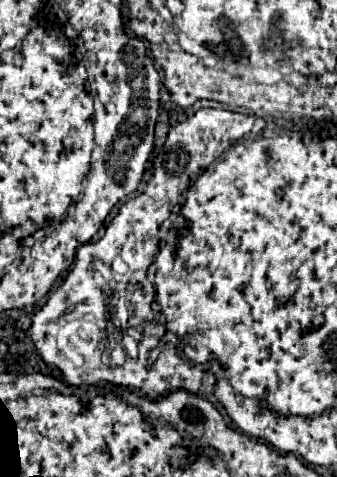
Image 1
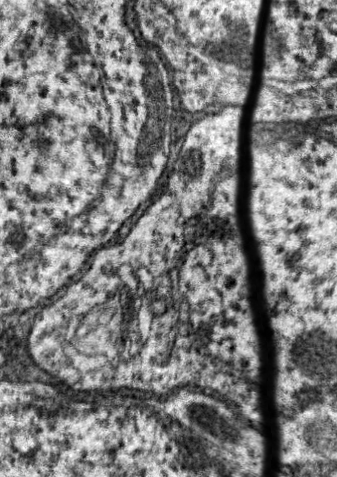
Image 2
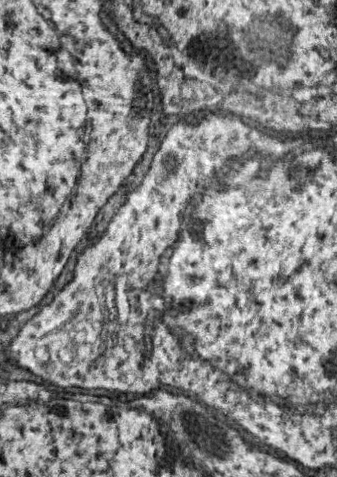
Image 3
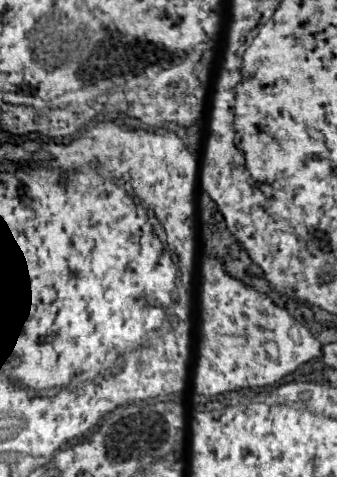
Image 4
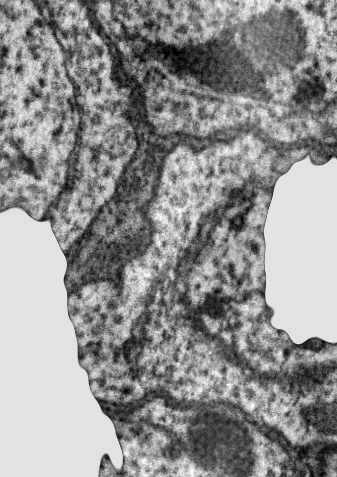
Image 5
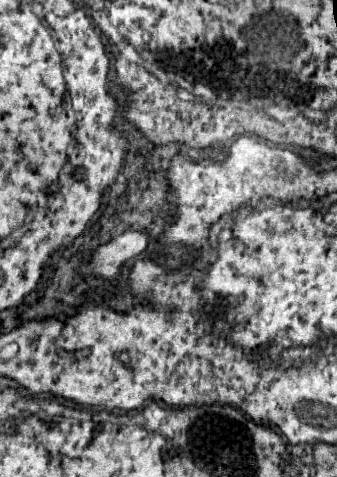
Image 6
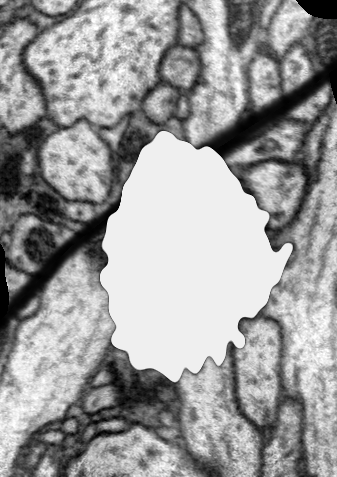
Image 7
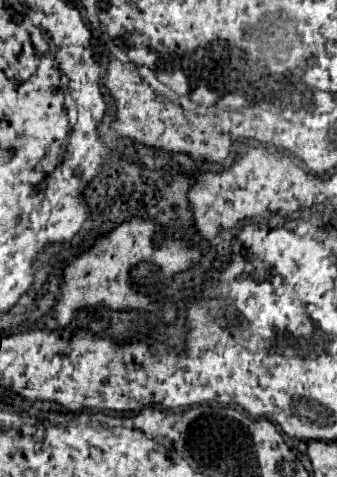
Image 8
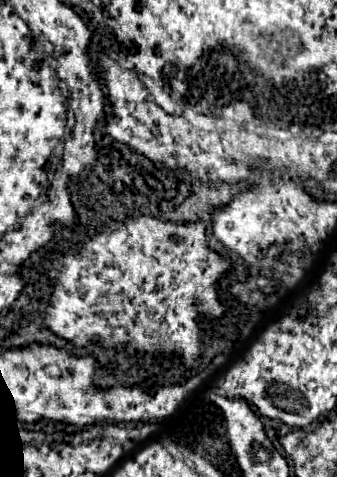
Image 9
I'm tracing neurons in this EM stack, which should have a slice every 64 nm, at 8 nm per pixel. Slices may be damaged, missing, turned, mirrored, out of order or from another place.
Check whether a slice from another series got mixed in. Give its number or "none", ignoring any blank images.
7

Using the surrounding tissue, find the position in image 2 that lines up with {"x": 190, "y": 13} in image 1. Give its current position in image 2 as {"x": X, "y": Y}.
{"x": 199, "y": 14}

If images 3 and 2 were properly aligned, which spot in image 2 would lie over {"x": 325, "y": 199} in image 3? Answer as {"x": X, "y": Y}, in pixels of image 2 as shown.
{"x": 313, "y": 191}

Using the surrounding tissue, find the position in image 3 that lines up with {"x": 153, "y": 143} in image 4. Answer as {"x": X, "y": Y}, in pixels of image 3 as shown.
{"x": 191, "y": 144}

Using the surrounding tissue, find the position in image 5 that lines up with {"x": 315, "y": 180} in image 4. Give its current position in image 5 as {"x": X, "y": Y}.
{"x": 15, "y": 183}

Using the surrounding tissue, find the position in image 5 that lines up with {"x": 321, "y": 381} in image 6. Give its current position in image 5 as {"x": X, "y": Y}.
{"x": 321, "y": 381}

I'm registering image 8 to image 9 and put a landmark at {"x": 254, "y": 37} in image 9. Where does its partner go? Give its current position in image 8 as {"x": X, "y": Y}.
{"x": 251, "y": 28}

